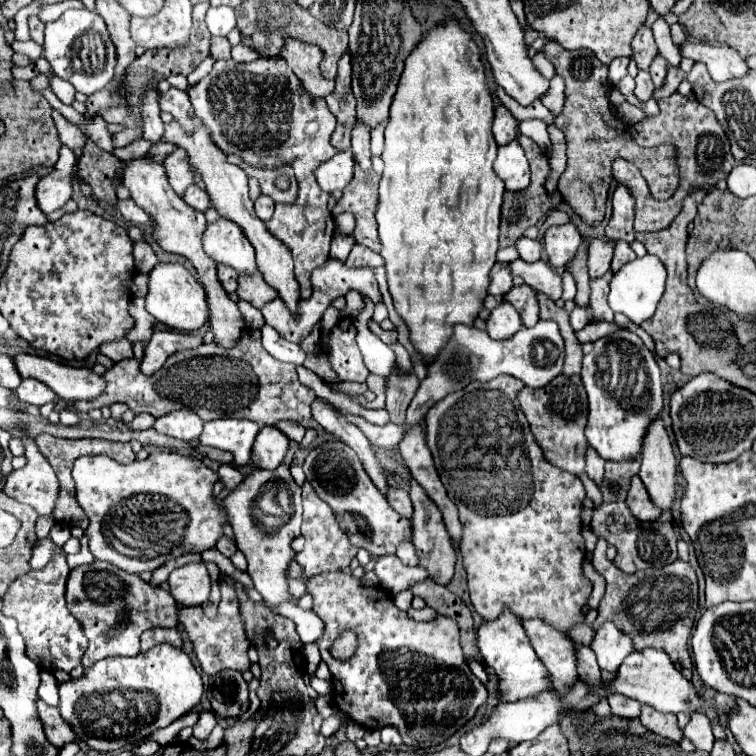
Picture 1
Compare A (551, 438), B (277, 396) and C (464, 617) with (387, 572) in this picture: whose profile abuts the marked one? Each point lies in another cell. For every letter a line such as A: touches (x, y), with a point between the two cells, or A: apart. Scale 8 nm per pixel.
A: apart
B: apart
C: touches (417, 582)

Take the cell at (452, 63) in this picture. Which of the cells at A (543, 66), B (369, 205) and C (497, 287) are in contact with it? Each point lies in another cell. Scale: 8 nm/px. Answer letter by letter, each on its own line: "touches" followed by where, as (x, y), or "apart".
A: apart
B: touches (375, 216)
C: touches (490, 278)

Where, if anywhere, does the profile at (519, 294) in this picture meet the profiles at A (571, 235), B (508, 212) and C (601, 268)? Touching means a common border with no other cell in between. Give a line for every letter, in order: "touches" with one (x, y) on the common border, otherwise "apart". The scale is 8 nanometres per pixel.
A: apart
B: apart
C: apart

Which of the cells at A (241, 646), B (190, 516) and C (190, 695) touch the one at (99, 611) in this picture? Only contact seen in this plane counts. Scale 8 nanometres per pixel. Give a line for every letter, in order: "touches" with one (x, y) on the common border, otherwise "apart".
A: touches (177, 616)
B: touches (116, 566)
C: touches (111, 656)

